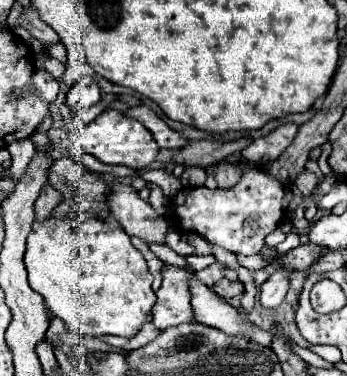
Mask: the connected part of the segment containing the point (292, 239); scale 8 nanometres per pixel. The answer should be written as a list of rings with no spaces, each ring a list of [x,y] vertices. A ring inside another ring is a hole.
[[[292,228],[292,232],[286,236],[286,240],[284,240],[282,244],[278,244],[278,246],[276,246],[276,250],[278,250],[280,254],[286,254],[286,252],[290,252],[292,248],[296,248],[298,244],[300,244],[300,236],[298,236],[298,234],[296,234],[296,230]]]

